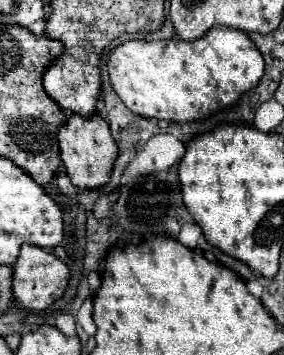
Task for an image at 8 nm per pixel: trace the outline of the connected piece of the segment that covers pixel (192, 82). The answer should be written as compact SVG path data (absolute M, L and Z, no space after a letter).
M214 26L196 40L182 40L176 36L170 40L126 40L110 52L106 68L114 92L134 114L152 120L192 122L234 104L246 90L254 88L264 72L264 60L248 34L236 28Z

